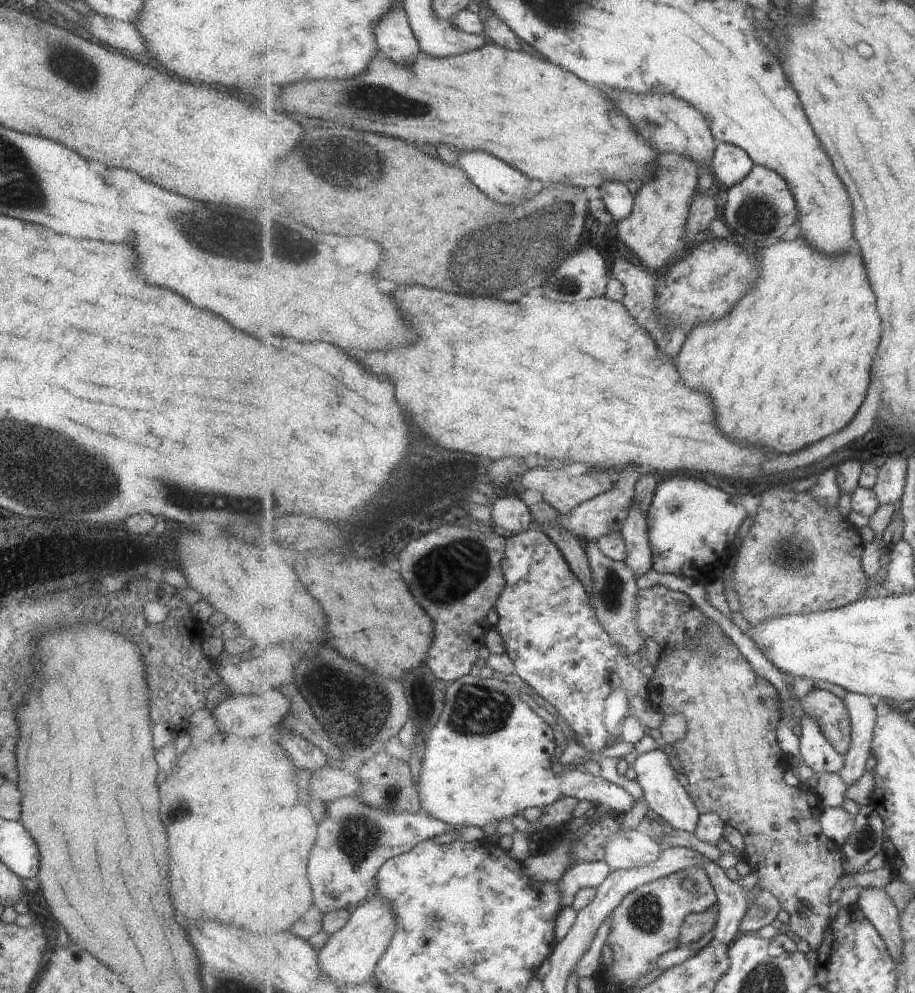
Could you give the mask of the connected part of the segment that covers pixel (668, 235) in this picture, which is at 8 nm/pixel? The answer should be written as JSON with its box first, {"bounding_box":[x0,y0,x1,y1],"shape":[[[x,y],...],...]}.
{"bounding_box":[617,153,699,274],"shape":[[[660,153],[658,166],[660,167],[659,174],[650,183],[641,186],[633,195],[631,214],[617,222],[619,238],[638,256],[641,265],[654,274],[658,274],[669,266],[673,260],[679,258],[691,246],[687,242],[686,230],[690,210],[698,190],[697,176],[699,176],[697,174],[698,164],[682,154]]]}

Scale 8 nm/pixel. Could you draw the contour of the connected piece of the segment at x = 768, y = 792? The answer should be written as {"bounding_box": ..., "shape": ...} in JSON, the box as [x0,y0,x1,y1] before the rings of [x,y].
{"bounding_box":[647,621,847,951],"shape":[[[712,621],[707,636],[696,643],[693,653],[687,649],[667,649],[662,653],[647,688],[648,698],[656,710],[664,715],[681,712],[686,720],[685,738],[671,746],[688,779],[688,793],[698,811],[717,813],[742,834],[745,861],[760,878],[757,889],[768,890],[779,899],[790,915],[791,930],[817,951],[825,929],[833,922],[833,917],[829,917],[833,914],[833,890],[837,890],[837,883],[847,871],[841,846],[824,833],[809,800],[801,792],[807,785],[792,787],[783,780],[783,774],[790,768],[791,756],[780,747],[776,733],[781,720],[778,690],[765,677],[755,674],[753,666]]]}

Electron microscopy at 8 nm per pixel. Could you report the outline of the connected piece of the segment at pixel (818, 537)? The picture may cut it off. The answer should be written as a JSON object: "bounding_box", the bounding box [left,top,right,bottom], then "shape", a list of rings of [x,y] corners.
{"bounding_box":[732,481,870,624],"shape":[[[792,481],[791,485],[775,485],[769,490],[760,493],[761,502],[757,508],[756,515],[753,517],[754,521],[743,539],[741,548],[739,548],[738,558],[735,560],[735,568],[733,568],[732,586],[741,602],[739,610],[749,624],[764,621],[767,617],[780,617],[781,615],[788,614],[809,614],[838,609],[865,598],[864,594],[870,587],[869,578],[863,572],[863,566],[861,566],[865,544],[863,543],[861,534],[859,534],[858,528],[848,518],[845,520],[845,516],[839,512],[837,506],[823,506],[810,489],[801,492],[792,490],[792,486],[795,486],[798,481]]]}

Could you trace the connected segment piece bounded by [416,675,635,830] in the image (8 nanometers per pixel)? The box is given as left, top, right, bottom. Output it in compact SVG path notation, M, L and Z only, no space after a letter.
M467 675L449 683L448 690L449 692L446 692L446 702L444 703L444 708L439 720L428 736L426 736L423 750L418 752L421 757L421 766L416 782L418 793L420 794L420 801L422 802L422 810L425 814L429 813L430 817L438 818L446 822L451 828L457 828L457 830L459 830L461 827L468 826L483 828L483 826L487 826L487 824L491 824L491 822L498 824L503 818L513 817L519 814L519 812L523 813L523 810L529 810L529 808L535 808L535 806L542 809L544 806L552 805L554 802L559 801L561 794L565 797L575 797L577 800L588 800L594 807L601 806L616 812L621 812L621 814L629 812L629 810L635 806L635 797L631 796L631 794L621 788L621 786L617 786L617 784L611 783L600 776L595 777L591 775L590 771L581 772L580 769L574 766L565 768L559 766L555 757L557 744L555 744L555 732L553 732L553 728L551 728L541 716L538 716L537 712L531 710L531 706L517 694L517 687L515 685L499 680L497 676L491 675L487 678L481 678Z

